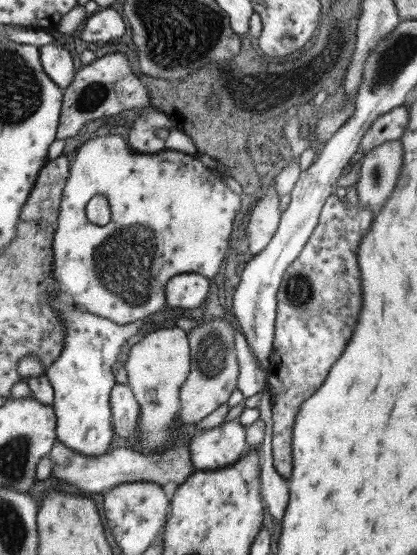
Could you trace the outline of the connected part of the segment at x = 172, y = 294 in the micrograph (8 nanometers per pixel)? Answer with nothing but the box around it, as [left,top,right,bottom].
[164,274,208,313]

